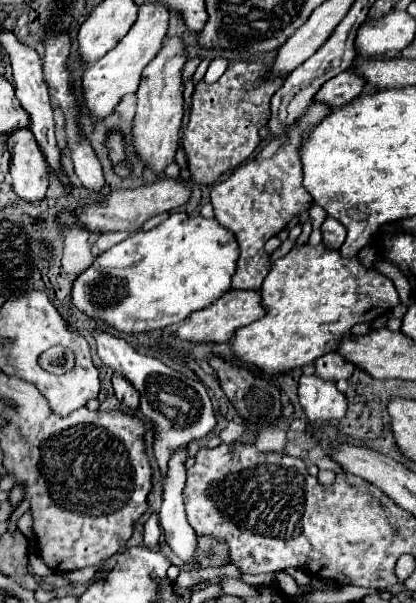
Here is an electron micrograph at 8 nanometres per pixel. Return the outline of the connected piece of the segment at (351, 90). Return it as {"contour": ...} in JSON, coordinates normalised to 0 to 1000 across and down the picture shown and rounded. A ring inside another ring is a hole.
{"contour":[[[834,116],[796,133],[786,133],[772,149],[762,153],[757,166],[791,172],[796,179],[820,179],[829,172],[839,172],[844,166],[853,166],[868,153],[873,153],[877,139],[873,133],[863,133],[863,126],[853,126],[853,119]]]}

